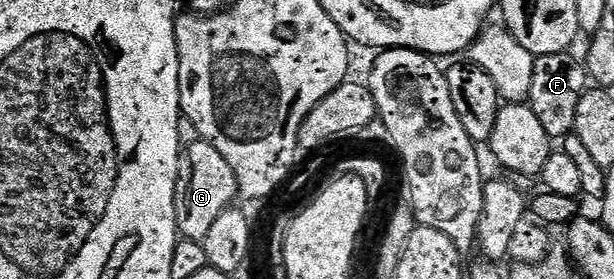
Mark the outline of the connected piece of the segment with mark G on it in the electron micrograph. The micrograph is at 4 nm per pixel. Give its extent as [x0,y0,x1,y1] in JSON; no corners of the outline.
[175,139,238,241]

